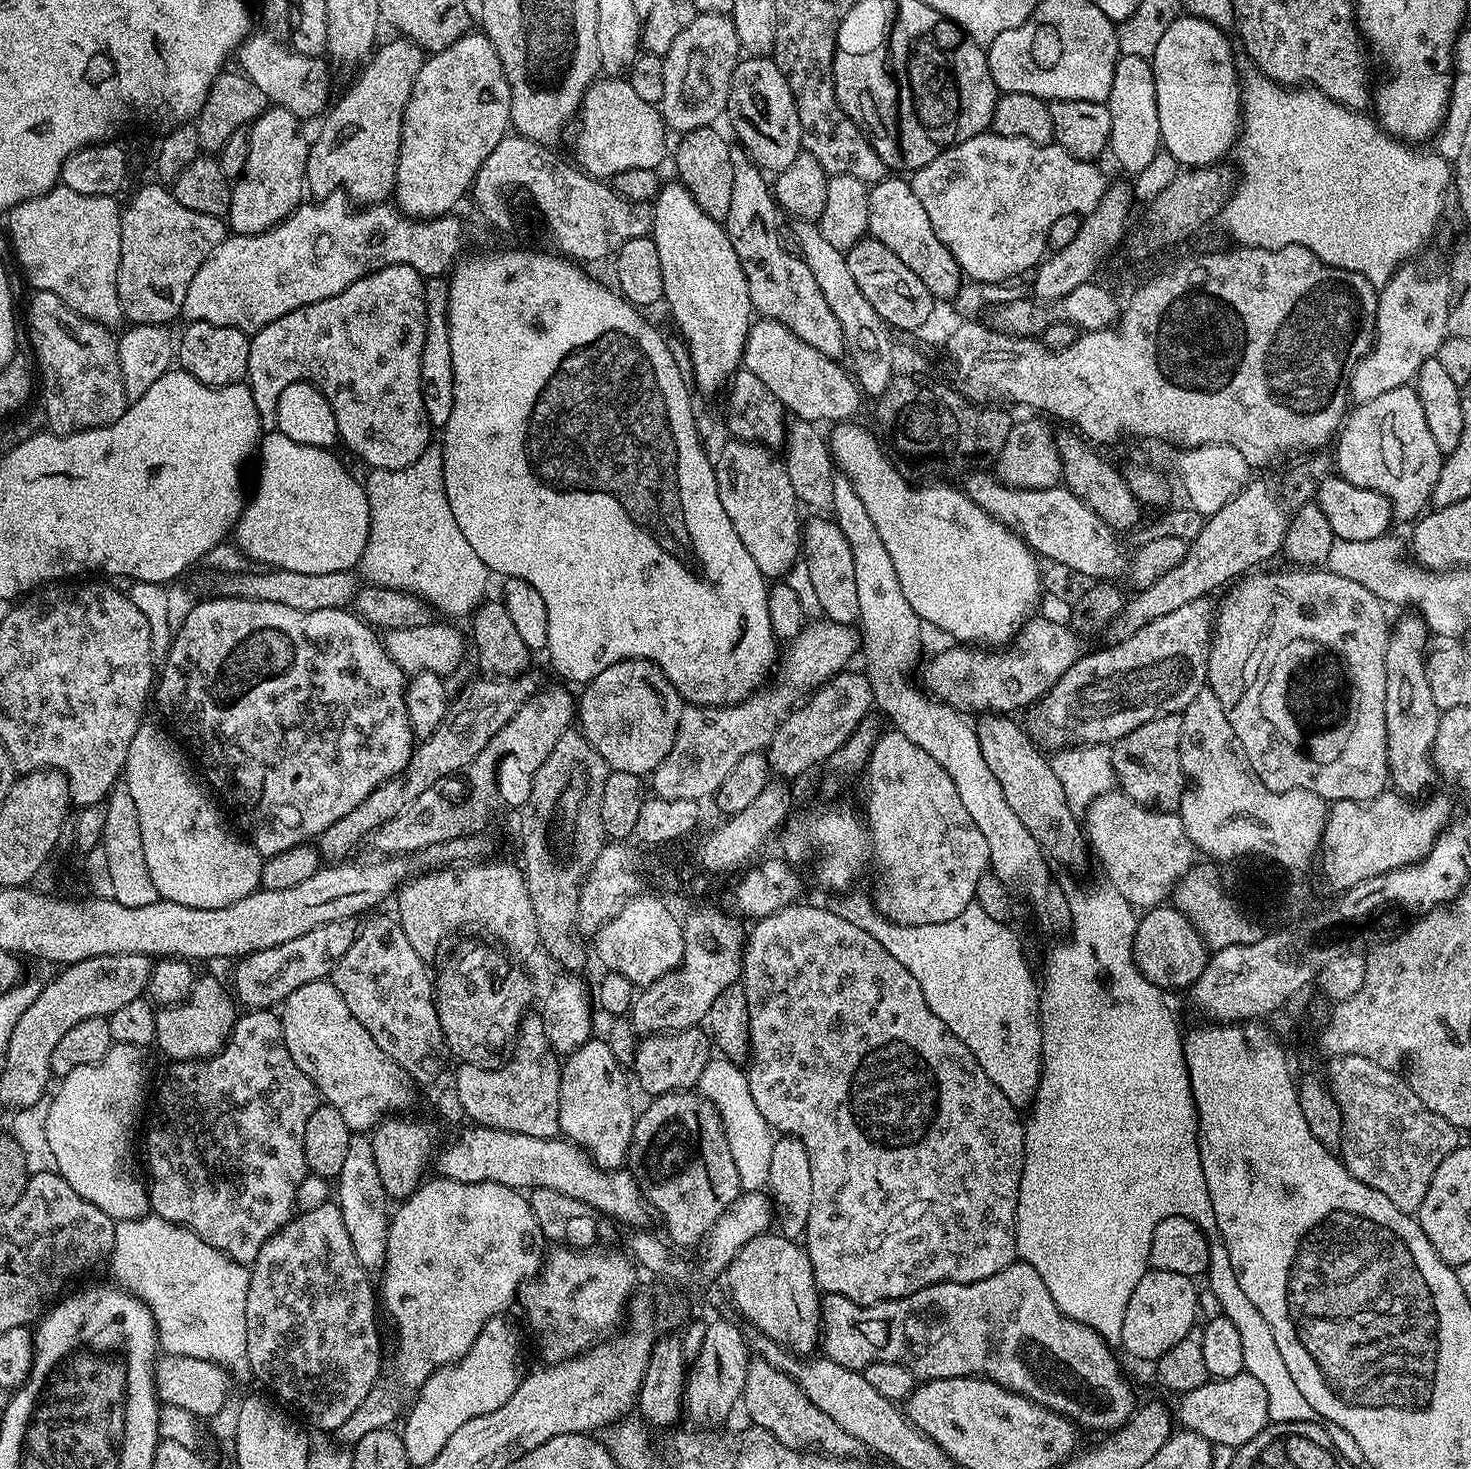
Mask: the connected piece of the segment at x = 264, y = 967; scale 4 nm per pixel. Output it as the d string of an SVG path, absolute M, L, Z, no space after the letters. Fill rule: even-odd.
M351 919L330 921L314 926L306 934L301 934L285 944L252 952L237 959L236 969L232 972L233 989L231 988L235 999L241 1005L244 1003L243 1007L248 1010L268 1010L279 1005L287 1000L288 995L298 986L325 979L333 971L336 961L346 954L357 931L357 925Z

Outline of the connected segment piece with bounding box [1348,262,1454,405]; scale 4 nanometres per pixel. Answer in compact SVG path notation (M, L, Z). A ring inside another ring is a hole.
M1428 262L1412 263L1401 264L1390 278L1390 282L1386 282L1386 286L1379 289L1376 302L1376 338L1372 341L1371 350L1356 365L1352 377L1348 379L1348 395L1353 405L1363 404L1366 400L1378 398L1378 394L1386 394L1386 390L1403 388L1409 382L1415 381L1416 371L1435 357L1442 342L1450 335L1448 313L1454 300L1454 288L1449 277L1442 270L1440 273L1438 267L1433 267Z

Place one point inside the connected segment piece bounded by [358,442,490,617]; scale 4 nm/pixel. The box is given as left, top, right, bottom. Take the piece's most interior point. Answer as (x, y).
(414, 545)

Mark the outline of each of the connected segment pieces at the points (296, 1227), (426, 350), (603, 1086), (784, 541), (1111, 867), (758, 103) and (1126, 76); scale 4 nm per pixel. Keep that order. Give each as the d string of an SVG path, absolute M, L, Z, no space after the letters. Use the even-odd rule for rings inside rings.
M327 1202L317 1209L309 1212L301 1212L293 1215L292 1219L275 1232L262 1246L258 1258L251 1265L248 1277L248 1309L246 1310L246 1322L248 1323L248 1351L246 1364L252 1367L252 1372L269 1388L267 1391L273 1397L281 1396L285 1405L293 1404L306 1419L320 1428L332 1428L338 1430L358 1406L377 1387L376 1379L380 1376L380 1332L376 1329L376 1308L378 1312L378 1292L372 1289L373 1277L358 1262L358 1254L354 1252L354 1246L350 1244L350 1234L346 1234L346 1222L342 1222L340 1205L335 1202Z
M430 276L424 282L426 302L426 342L422 346L422 370L420 389L422 406L433 429L442 430L450 422L450 410L454 410L454 362L450 358L450 326L448 325L448 286L444 276Z
M590 1038L572 1053L561 1065L558 1118L563 1139L583 1148L592 1158L592 1163L605 1170L616 1170L625 1163L628 1147L632 1145L632 1131L636 1125L637 1109L632 1109L632 1100L623 1067L614 1058L613 1051L605 1039Z
M732 438L727 442L729 444L721 450L720 457L715 457L714 460L716 481L718 482L718 498L722 498L722 510L726 510L726 518L730 518L734 530L738 530L738 538L742 538L742 546L746 546L750 558L754 558L754 566L758 566L760 573L766 578L787 577L788 572L795 566L798 557L802 552L802 519L800 520L799 514L796 513L796 508L798 509L798 501L794 494L794 486L790 486L790 474L786 474L783 459L781 459L773 449L765 448L763 444L758 444L755 440L737 440Z
M1109 794L1092 801L1086 815L1088 815L1086 838L1090 843L1091 851L1092 848L1096 851L1096 856L1100 859L1105 874L1108 875L1107 883L1114 886L1116 892L1122 894L1122 898L1126 898L1126 902L1131 904L1133 909L1147 910L1163 905L1171 897L1181 878L1194 866L1194 859L1192 860L1194 845L1188 839L1184 824L1176 812L1143 808L1142 805L1135 804L1123 794ZM1115 824L1118 831L1124 832L1120 836L1124 844L1132 840L1128 832L1144 832L1144 848L1148 851L1153 864L1149 872L1135 872L1132 869L1127 850L1120 848L1119 842L1112 837L1111 828Z
M748 56L737 63L732 71L726 116L732 119L732 128L740 139L737 140L739 147L746 149L748 157L765 173L786 170L802 151L796 103L775 59Z
M1128 62L1125 64L1125 68L1124 65L1117 67L1112 89L1106 101L1110 110L1110 126L1112 127L1110 152L1111 155L1116 155L1117 162L1129 174L1135 174L1146 170L1146 166L1150 166L1150 162L1154 162L1154 158L1162 150L1162 141L1158 122L1158 102L1154 94L1154 74L1143 63Z

